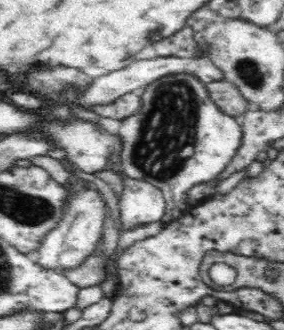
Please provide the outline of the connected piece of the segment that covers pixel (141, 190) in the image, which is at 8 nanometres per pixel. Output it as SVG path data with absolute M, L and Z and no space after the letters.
M124 177L124 191L119 198L121 232L131 232L162 221L168 206L163 191L150 182Z

